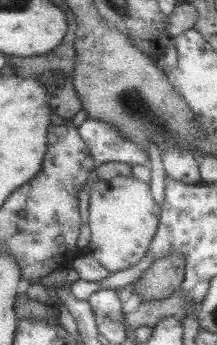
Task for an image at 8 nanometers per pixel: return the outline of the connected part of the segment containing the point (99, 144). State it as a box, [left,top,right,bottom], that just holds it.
[77,118,150,168]

